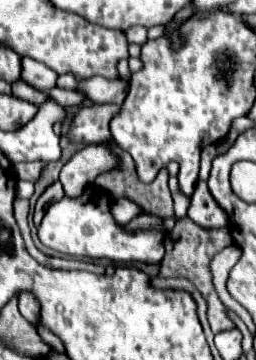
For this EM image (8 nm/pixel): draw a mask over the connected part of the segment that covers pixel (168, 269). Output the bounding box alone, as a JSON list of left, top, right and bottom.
[159,217,233,333]

